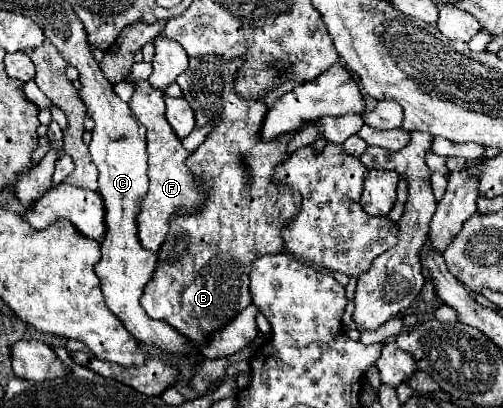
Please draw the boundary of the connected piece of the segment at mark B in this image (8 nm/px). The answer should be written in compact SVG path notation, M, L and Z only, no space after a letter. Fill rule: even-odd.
M217 57L191 59L189 69L177 77L179 87L185 93L183 97L189 101L189 105L195 111L197 125L219 119L219 123L213 127L207 139L187 159L189 169L199 179L209 183L209 199L201 211L197 213L179 211L171 219L167 241L159 251L159 265L155 269L155 277L147 283L145 293L141 297L141 307L151 319L169 323L173 329L177 329L197 345L207 345L211 335L227 327L237 317L237 313L243 311L245 303L251 303L249 271L251 271L253 259L261 255L283 253L281 233L287 227L287 223L291 223L293 217L297 217L301 207L299 193L293 193L287 187L277 187L275 183L271 183L275 165L283 163L283 159L287 157L287 143L293 137L293 133L281 135L273 141L259 139L259 129L267 109L263 105L263 99L247 101L235 95L233 79L235 79L237 67L241 67L241 59L235 59L231 63L223 63ZM247 175L253 177L251 183L247 183Z

